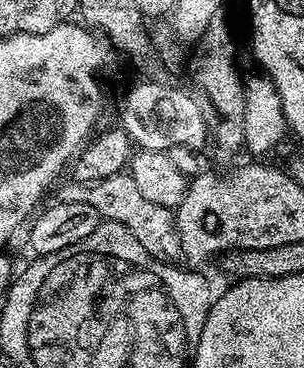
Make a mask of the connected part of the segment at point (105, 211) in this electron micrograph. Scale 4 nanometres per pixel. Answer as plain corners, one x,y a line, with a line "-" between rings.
128,171
116,173
107,179
99,179
95,183
87,183
86,185
81,181
72,179
66,181
66,185
58,184
56,186
55,194
57,193
57,195
55,197
57,201
87,203
91,207
95,207
95,211
104,220
114,221
127,227
127,231
131,231
131,235
135,235
135,239
139,239
139,243
143,243
145,250
153,257
173,259
180,254
181,244
177,238
177,222
174,210
159,207
159,203
149,202
139,192
139,186
136,185
135,179
131,179

